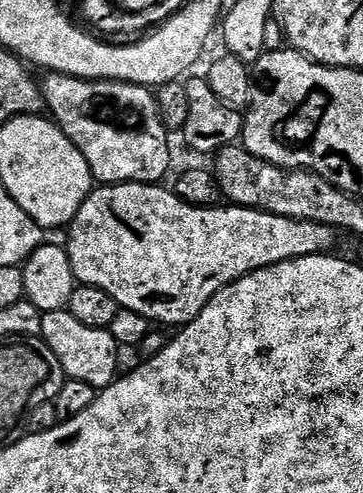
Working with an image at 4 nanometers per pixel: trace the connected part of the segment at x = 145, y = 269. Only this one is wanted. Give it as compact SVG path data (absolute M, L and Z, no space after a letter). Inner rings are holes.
M129 181L126 185L92 188L91 194L71 221L71 234L65 240L69 263L78 284L109 291L109 295L117 299L120 309L137 311L137 315L145 315L160 326L186 325L207 306L214 293L221 292L246 273L293 259L322 257L336 252L335 244L340 234L328 225L295 221L292 217L265 213L262 209L249 209L242 205L228 204L227 209L190 205L170 188L163 187L159 183L138 185L135 181Z

